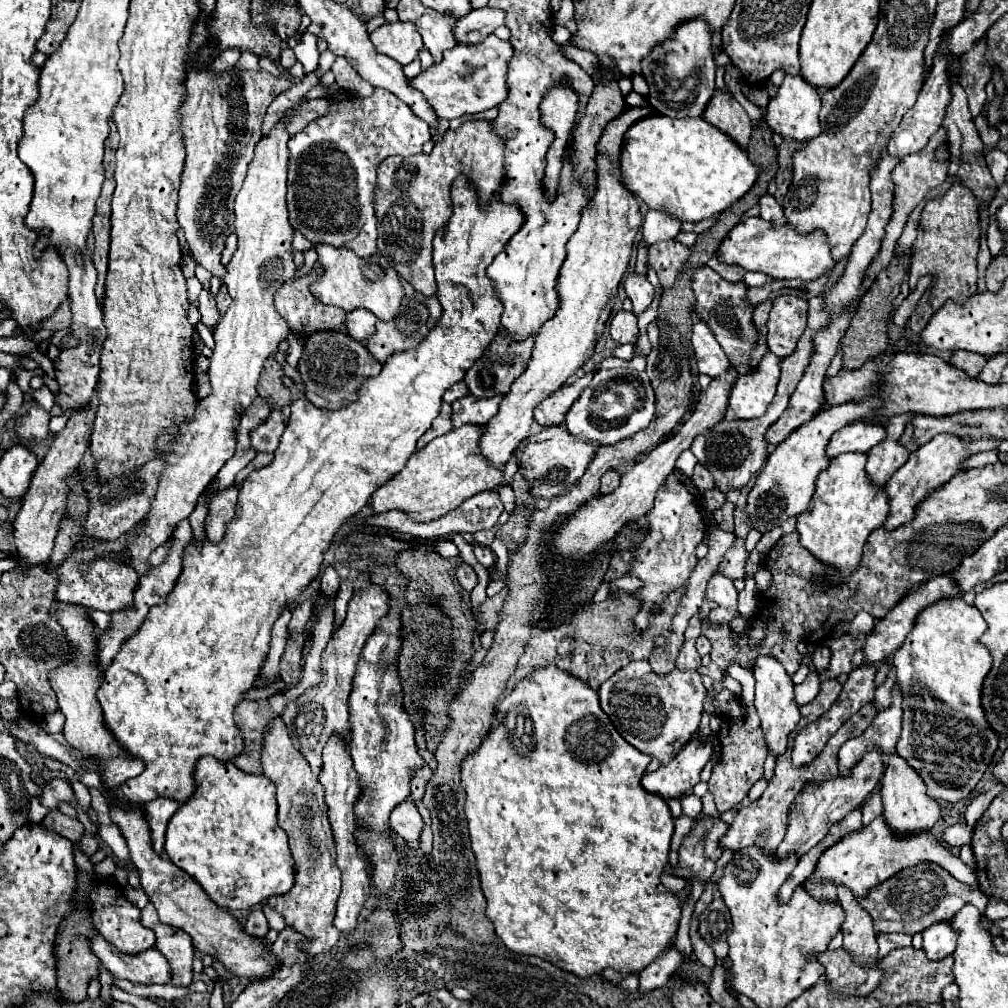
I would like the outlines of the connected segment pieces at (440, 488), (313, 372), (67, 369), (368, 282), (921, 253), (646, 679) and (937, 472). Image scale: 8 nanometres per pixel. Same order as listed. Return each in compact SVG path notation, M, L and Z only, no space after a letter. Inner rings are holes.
M463 425L429 441L407 461L407 465L393 479L389 479L389 483L373 493L373 511L381 513L389 511L391 507L403 507L403 511L409 511L409 515L413 515L417 521L433 521L457 509L475 493L501 487L505 481L505 473L503 469L489 463L489 459L481 453L479 441L483 433L485 427L481 425Z
M327 331L311 335L305 341L305 351L299 359L299 373L305 383L307 399L319 409L341 409L357 401L357 393L363 383L381 373L381 363L377 363L363 343L357 343L345 331Z
M65 251L63 261L69 269L69 301L71 301L71 313L73 321L69 325L69 337L75 337L79 343L77 347L63 347L59 351L59 357L53 359L55 365L55 381L59 383L57 391L57 405L61 407L63 413L75 413L91 403L95 383L97 383L97 367L99 367L99 355L101 355L101 345L107 337L107 329L103 325L103 313L101 307L95 299L95 279L97 271L91 263L91 255L87 251L81 251L85 255L85 267L77 267L73 261L73 251Z
M315 245L319 263L323 265L325 273L321 281L313 283L311 293L325 305L335 305L345 311L355 311L355 309L367 309L373 315L377 315L381 321L391 321L397 317L405 291L401 285L399 273L389 265L389 261L383 255L373 255L373 257L359 257L353 251L341 247L335 249L331 245Z
M955 177L951 189L945 195L933 197L921 211L921 221L917 227L917 239L913 243L911 255L911 271L909 271L909 287L913 289L917 277L933 275L931 289L923 293L919 299L913 315L909 317L907 325L913 333L919 333L931 315L947 301L965 301L965 297L977 291L977 251L979 251L979 213L977 213L977 197L971 189L967 189L961 179Z
M633 661L601 685L599 699L601 709L609 715L625 741L639 751L657 757L659 763L667 763L697 731L707 689L697 671L673 669L667 675L657 675L647 661ZM661 707L665 711L665 721L661 721Z
M939 433L935 435L929 443L921 445L917 451L913 451L907 459L907 463L903 467L899 467L895 471L895 475L889 479L889 483L885 485L887 497L889 497L889 517L885 521L885 529L893 531L905 523L909 523L915 517L915 509L917 505L929 497L935 489L939 489L941 485L945 485L951 477L955 477L959 471L963 471L963 463L981 451L991 451L997 449L997 445L1003 439L995 439L995 437L981 437L981 439L969 439L969 437L959 437L959 435L949 435L949 433Z

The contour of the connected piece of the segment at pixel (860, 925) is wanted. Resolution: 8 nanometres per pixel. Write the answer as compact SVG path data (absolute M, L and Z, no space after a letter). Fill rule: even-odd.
M837 885L837 897L841 907L845 909L845 923L841 925L843 947L851 951L861 965L873 965L877 959L877 941L871 915L859 905L857 897L849 887Z

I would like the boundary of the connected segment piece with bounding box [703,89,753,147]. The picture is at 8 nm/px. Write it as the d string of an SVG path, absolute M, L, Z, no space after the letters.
M715 89L711 103L703 111L703 119L709 123L715 123L715 127L725 131L741 147L747 147L753 125L745 109L737 101L733 101L731 93L723 89Z

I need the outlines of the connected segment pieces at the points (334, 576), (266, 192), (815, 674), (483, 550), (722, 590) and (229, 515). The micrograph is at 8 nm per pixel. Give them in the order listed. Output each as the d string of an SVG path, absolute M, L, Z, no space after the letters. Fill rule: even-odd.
M328 566L321 577L321 593L323 595L335 595L339 589L339 579L341 579L339 573L332 566Z
M301 99L297 105L293 105L291 109L287 109L283 113L283 117L273 125L273 129L269 131L269 135L263 135L261 141L255 147L255 157L249 163L249 171L245 177L245 183L235 199L235 233L239 237L239 247L233 253L229 265L227 265L227 275L223 279L223 283L229 289L231 295L231 307L227 309L227 313L223 315L223 319L219 321L219 325L213 331L215 337L215 349L213 349L213 357L211 357L211 365L209 365L209 377L211 377L211 387L213 393L205 399L201 399L195 407L195 417L189 425L181 427L179 437L171 437L171 435L163 435L161 439L157 439L157 449L165 453L165 459L169 461L169 467L161 473L159 479L159 487L157 487L157 495L151 503L151 511L147 513L147 525L139 531L139 535L129 543L129 555L131 555L131 565L139 575L147 575L153 571L153 567L149 565L149 555L155 547L159 547L161 543L165 543L169 539L169 535L173 533L173 529L191 515L191 511L195 509L195 503L199 499L199 495L203 493L203 489L215 479L215 475L219 473L219 469L233 457L235 453L235 445L237 445L237 429L241 423L241 417L245 415L245 411L249 409L249 405L257 399L257 383L259 383L259 375L263 371L265 361L277 351L277 345L287 339L289 327L285 323L285 319L281 319L281 315L277 315L275 307L273 307L273 295L275 291L295 275L295 263L293 263L293 247L291 247L291 239L293 239L293 227L289 223L289 211L287 211L287 171L289 171L289 131L287 131L287 123L289 117L293 113L297 113L303 103L307 99Z
M811 671L807 675L807 679L795 687L795 699L799 705L805 705L809 703L813 697L817 697L819 693L819 687L821 687L821 679L819 679L819 671Z
M473 545L473 549L475 549L475 557L477 557L477 561L483 565L483 567L491 567L494 564L495 556L494 553L489 547L483 547L483 545Z
M713 575L707 585L707 599L717 603L725 609L737 609L737 589L731 579L725 579L723 575Z
M227 487L223 491L217 491L209 499L209 515L207 515L207 539L211 543L221 543L225 535L225 527L229 519L233 519L235 509L237 509L237 489Z

